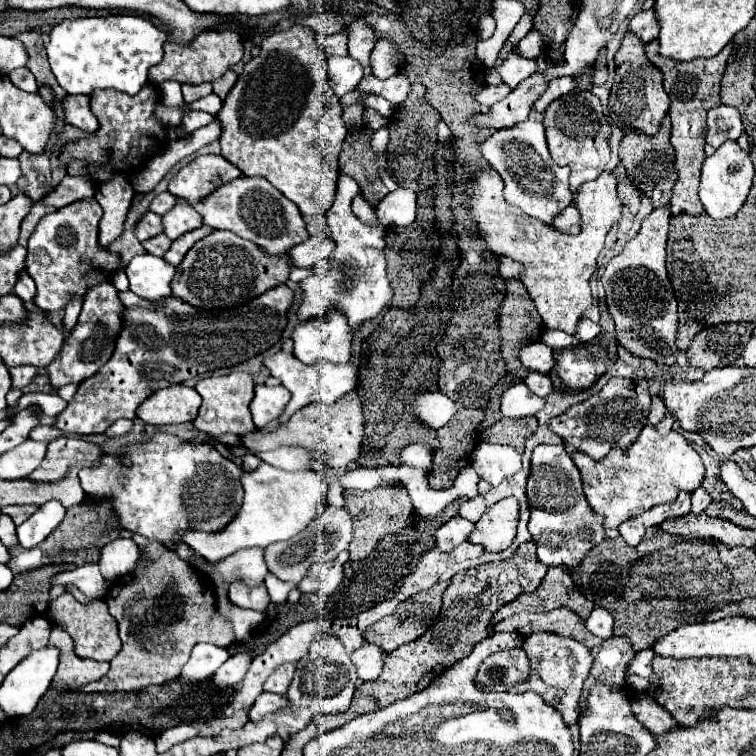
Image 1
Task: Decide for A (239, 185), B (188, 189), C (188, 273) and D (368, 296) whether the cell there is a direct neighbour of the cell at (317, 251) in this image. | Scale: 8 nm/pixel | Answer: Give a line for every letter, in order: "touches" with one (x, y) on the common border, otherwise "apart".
A: touches (298, 244)
B: apart
C: touches (289, 260)
D: touches (334, 245)

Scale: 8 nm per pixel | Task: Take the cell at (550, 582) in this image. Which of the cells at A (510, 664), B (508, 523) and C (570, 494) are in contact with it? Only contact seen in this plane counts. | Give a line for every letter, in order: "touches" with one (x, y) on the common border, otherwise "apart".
A: apart
B: apart
C: touches (561, 566)

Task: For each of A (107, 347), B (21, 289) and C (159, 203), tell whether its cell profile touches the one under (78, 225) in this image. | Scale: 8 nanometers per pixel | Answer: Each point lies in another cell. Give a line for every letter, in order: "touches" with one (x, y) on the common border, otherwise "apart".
A: touches (93, 285)
B: touches (33, 282)
C: apart

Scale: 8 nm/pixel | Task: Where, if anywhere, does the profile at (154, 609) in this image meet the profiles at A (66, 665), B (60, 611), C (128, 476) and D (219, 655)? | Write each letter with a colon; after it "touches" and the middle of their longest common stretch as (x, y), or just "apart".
A: touches (98, 678)
B: touches (117, 626)
C: touches (152, 540)
D: touches (194, 646)

